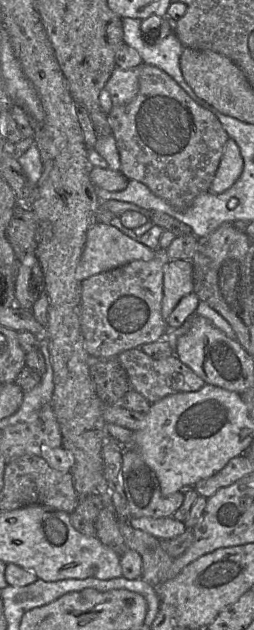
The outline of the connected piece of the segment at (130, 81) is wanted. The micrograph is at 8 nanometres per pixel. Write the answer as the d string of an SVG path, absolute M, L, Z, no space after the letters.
M116 66L105 87L113 106L130 103L139 91L140 67L123 70Z

